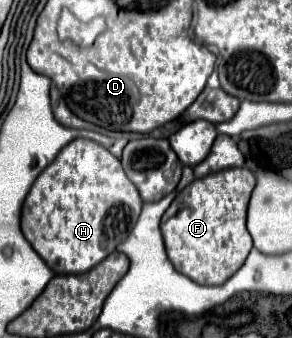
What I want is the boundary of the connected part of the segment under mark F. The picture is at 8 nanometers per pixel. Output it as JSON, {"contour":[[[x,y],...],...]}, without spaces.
{"contour":[[[226,168],[188,184],[162,216],[166,254],[174,268],[194,282],[212,286],[224,284],[246,260],[252,238],[246,230],[246,208],[256,178],[248,168]]]}

